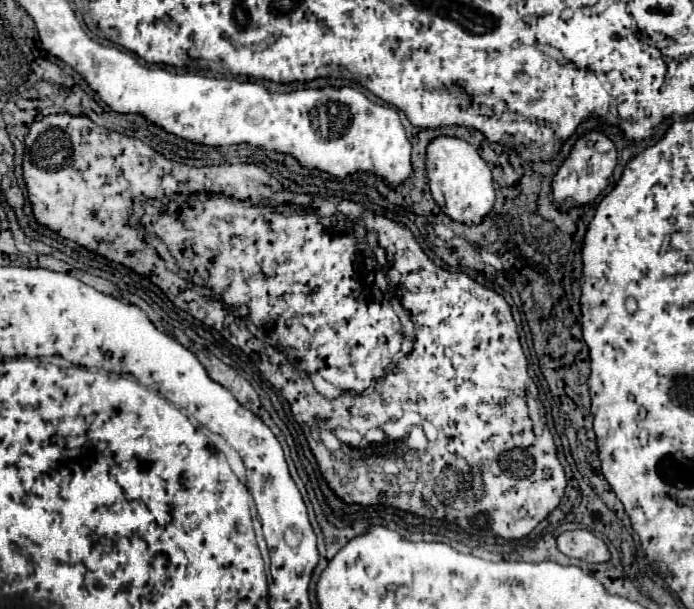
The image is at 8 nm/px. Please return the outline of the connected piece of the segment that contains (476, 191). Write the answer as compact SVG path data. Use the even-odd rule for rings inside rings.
M436 136L426 148L426 176L432 198L456 222L478 224L494 206L492 174L478 150L456 136Z

